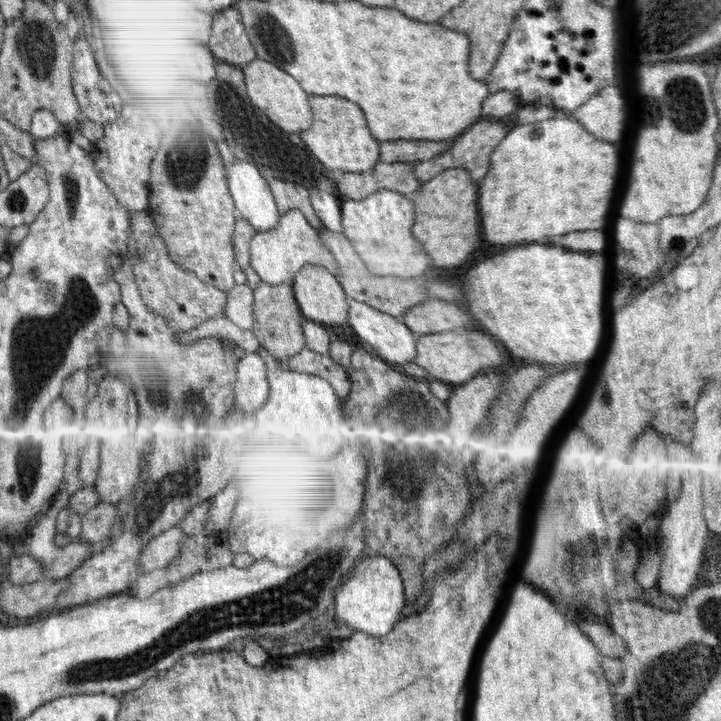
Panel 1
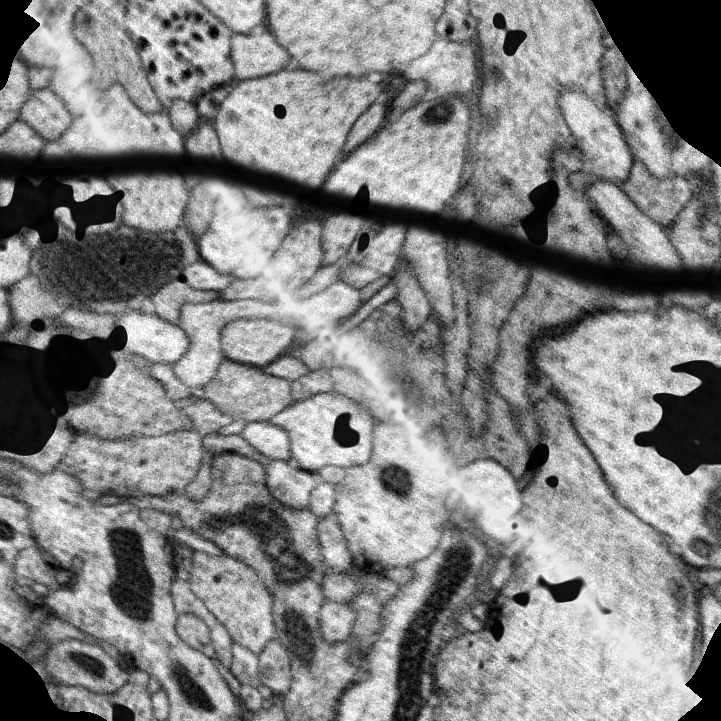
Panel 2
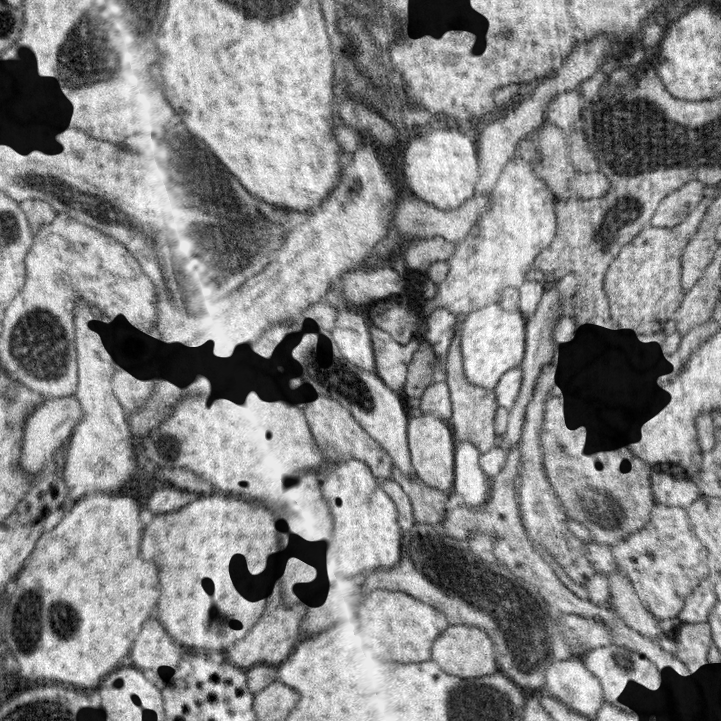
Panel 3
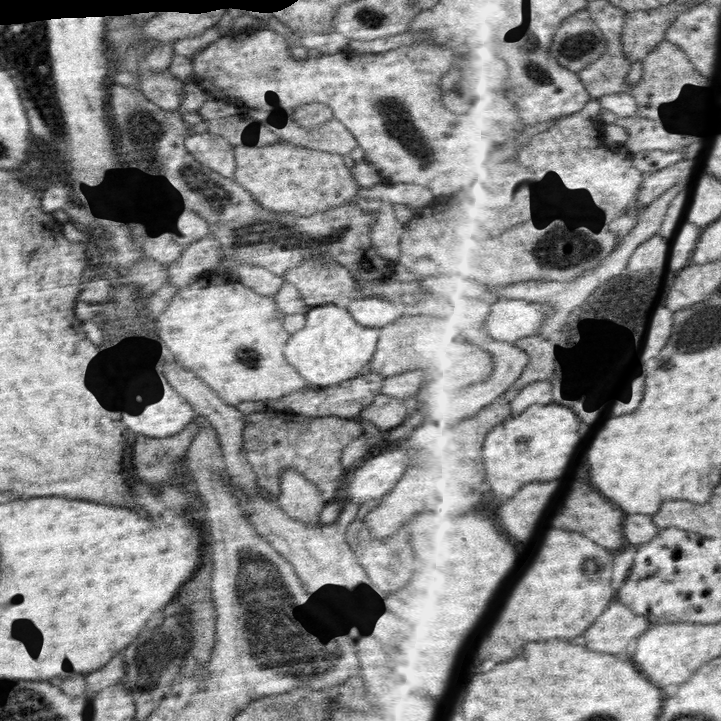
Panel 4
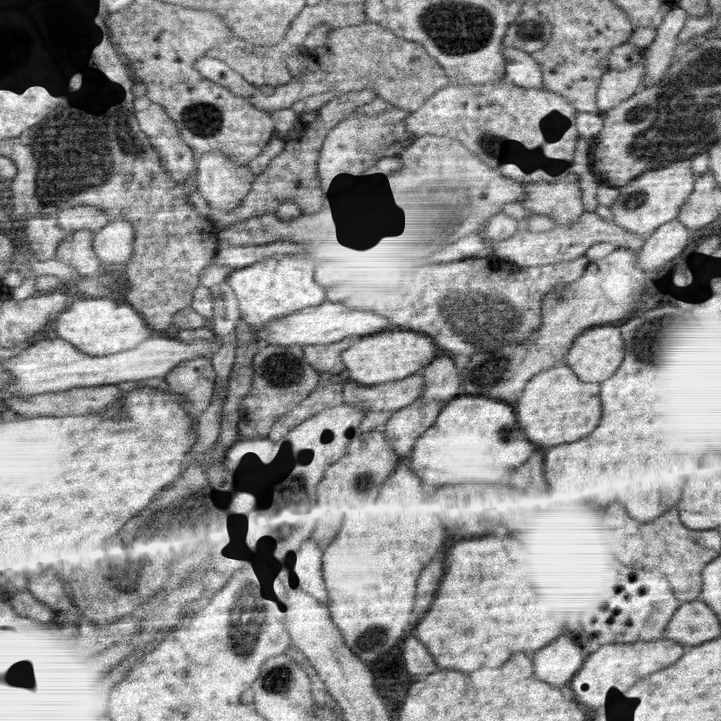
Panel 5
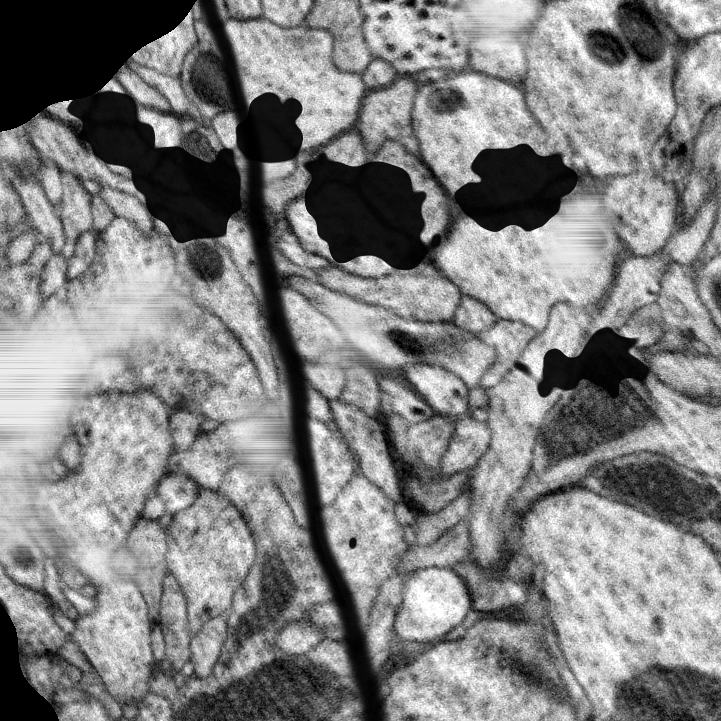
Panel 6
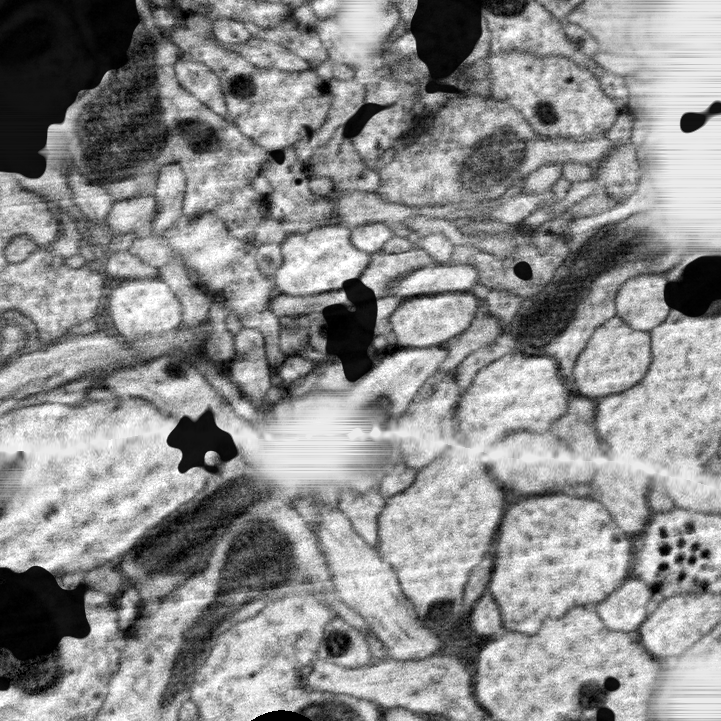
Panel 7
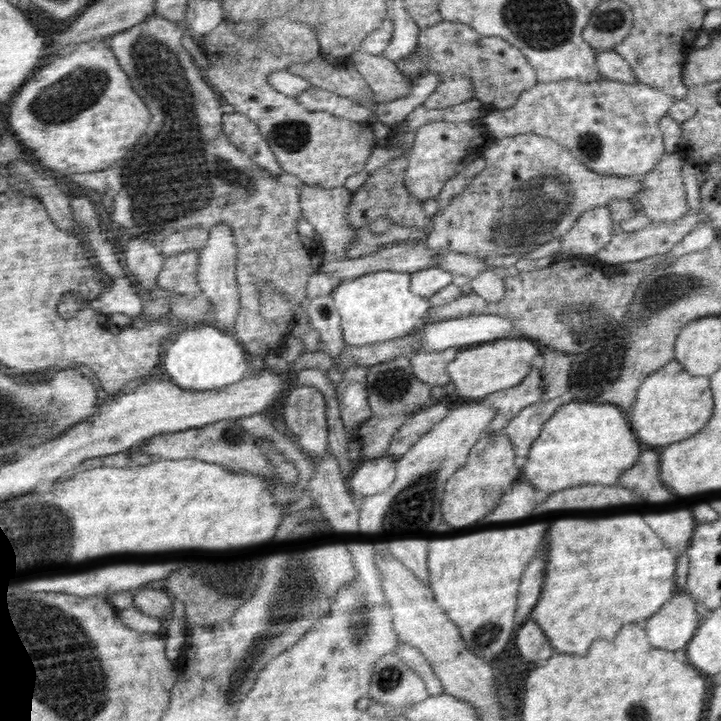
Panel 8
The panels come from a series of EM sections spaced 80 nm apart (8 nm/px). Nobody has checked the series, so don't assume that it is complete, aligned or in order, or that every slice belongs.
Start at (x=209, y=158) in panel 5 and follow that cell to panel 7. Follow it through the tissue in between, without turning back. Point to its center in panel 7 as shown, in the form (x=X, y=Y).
(x=291, y=199)

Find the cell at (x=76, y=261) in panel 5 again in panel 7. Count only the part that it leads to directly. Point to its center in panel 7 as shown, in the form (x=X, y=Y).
(x=135, y=216)

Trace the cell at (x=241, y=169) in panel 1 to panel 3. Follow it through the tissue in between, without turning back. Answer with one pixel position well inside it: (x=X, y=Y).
(x=471, y=483)

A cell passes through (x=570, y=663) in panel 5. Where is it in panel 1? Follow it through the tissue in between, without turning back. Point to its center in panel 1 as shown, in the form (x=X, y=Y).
(x=607, y=113)

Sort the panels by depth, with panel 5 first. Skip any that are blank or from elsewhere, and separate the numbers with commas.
5, 8, 7, 3, 6, 4, 2, 1

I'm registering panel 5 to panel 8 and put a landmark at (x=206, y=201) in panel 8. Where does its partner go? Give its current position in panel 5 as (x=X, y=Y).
(x=112, y=177)

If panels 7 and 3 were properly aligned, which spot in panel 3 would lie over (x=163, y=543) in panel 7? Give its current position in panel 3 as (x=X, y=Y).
(x=199, y=167)

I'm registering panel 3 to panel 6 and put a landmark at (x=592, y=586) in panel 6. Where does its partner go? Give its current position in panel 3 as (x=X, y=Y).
(x=276, y=103)

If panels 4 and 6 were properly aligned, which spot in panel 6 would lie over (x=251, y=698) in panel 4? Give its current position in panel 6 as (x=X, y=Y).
(x=678, y=404)

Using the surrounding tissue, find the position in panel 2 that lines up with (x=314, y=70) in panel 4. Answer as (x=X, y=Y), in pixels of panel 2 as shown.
(x=164, y=669)

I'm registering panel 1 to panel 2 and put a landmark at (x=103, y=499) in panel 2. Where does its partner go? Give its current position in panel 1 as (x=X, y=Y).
(x=109, y=261)

